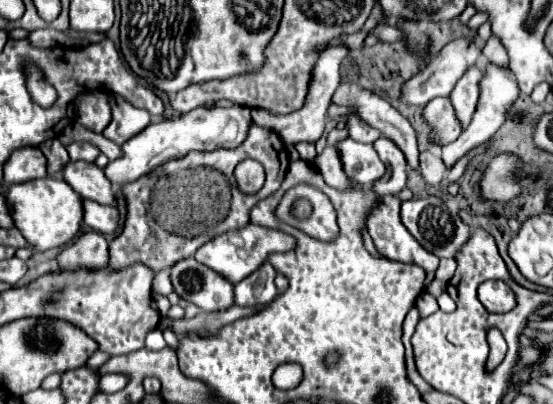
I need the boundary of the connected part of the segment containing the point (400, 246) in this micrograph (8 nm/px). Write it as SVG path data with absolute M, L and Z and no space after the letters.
M396 196L380 198L378 208L368 217L366 228L380 256L418 264L426 272L438 270L438 258L404 228L400 220L400 200Z

